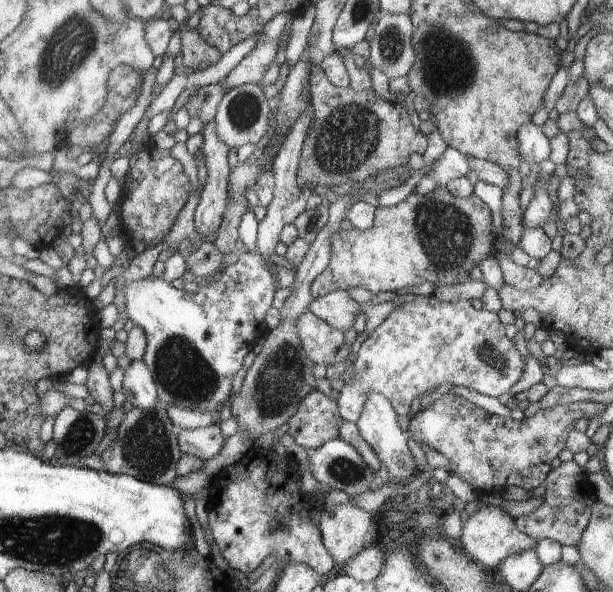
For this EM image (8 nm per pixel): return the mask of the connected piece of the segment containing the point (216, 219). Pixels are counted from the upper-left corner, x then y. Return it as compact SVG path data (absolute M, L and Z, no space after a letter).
M214 120L206 123L201 133L203 136L202 150L206 156L206 168L208 169L205 186L201 190L201 197L199 205L196 207L194 213L195 230L201 233L203 238L218 230L220 223L223 219L225 208L227 207L227 198L229 197L229 174L231 168L228 165L228 152L230 152L229 146L218 136L217 128Z

